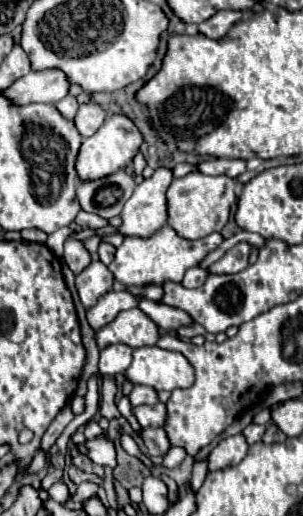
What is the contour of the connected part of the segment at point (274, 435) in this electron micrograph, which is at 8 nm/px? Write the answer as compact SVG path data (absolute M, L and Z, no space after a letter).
M271 424L271 426L267 426L267 432L265 432L265 436L263 436L263 442L265 444L271 444L271 442L285 442L285 434L275 426L275 424Z

